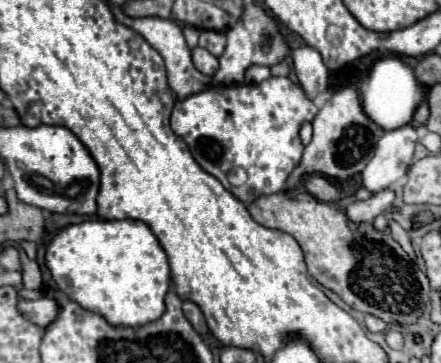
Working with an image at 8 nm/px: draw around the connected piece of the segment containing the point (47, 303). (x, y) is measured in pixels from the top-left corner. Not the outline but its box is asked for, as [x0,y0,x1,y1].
[20,298,58,328]

